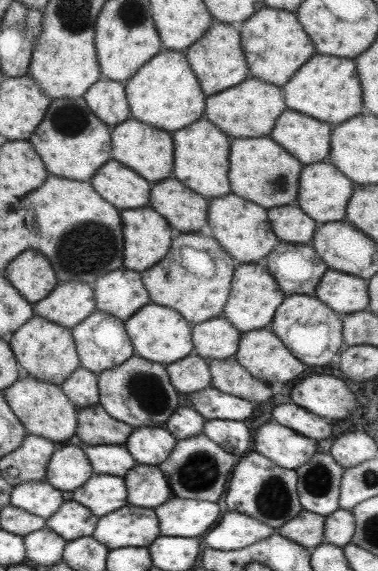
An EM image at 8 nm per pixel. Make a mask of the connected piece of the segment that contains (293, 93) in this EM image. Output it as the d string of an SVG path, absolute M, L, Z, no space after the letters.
M313 54L301 65L301 68L297 69L297 72L291 76L291 80L281 90L283 90L287 109L301 112L302 115L305 114L319 122L339 124L339 122L345 122L345 118L359 114L361 110L361 90L355 74L355 64L353 60L347 60L347 58Z

